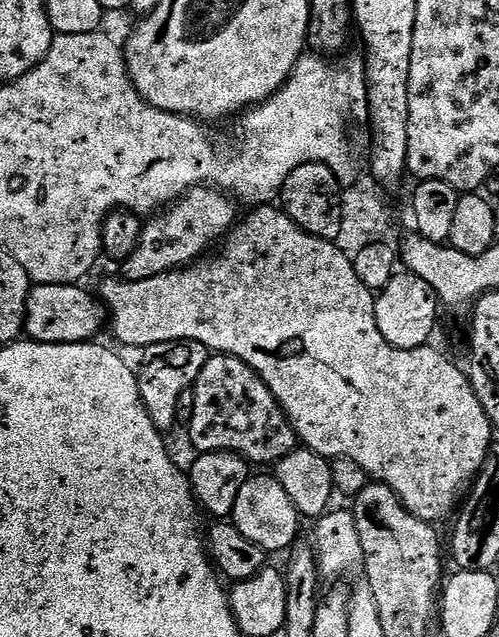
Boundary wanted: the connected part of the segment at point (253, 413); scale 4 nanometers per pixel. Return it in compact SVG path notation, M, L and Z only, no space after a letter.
M210 356L203 371L199 371L199 379L192 390L195 395L195 407L187 423L187 429L189 429L189 441L197 448L198 454L238 453L254 466L273 467L277 461L291 455L293 449L298 448L297 432L293 430L292 423L279 407L275 395L271 395L267 383L259 379L257 372L247 367L247 363L243 363L238 357Z

